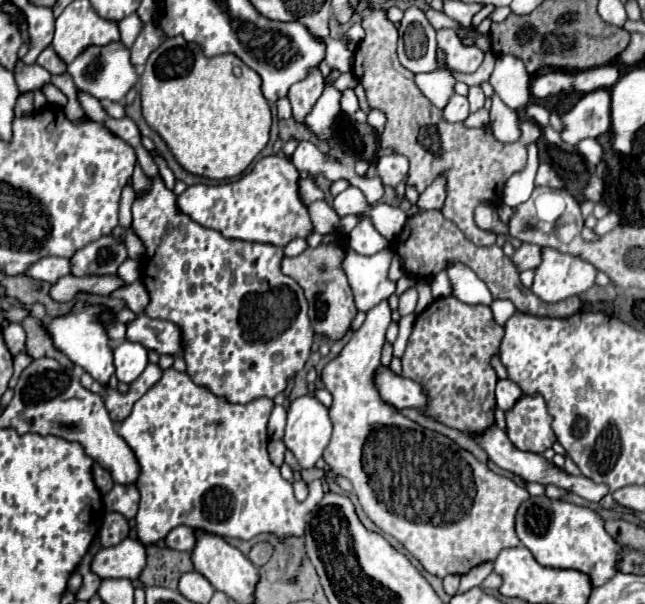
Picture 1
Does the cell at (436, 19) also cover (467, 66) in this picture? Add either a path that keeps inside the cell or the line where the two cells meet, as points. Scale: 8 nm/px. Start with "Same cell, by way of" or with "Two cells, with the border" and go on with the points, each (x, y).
Two cells, with the border (437, 31), (444, 28), (451, 28), (452, 30), (455, 30), (458, 33), (458, 36), (460, 36), (464, 44), (473, 45)

